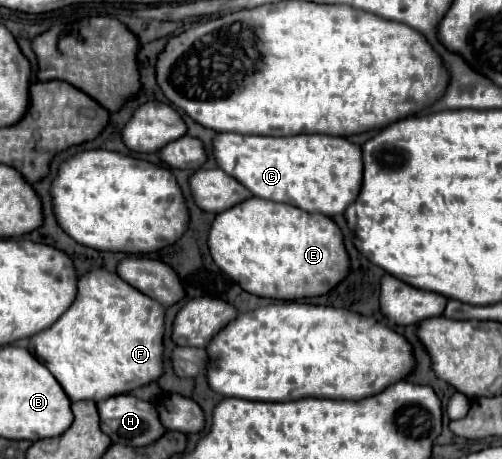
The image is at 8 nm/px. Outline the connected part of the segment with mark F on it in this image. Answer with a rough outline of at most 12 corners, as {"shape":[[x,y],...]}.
{"shape":[[119,275],[79,279],[29,351],[71,401],[163,375],[165,309]]}

